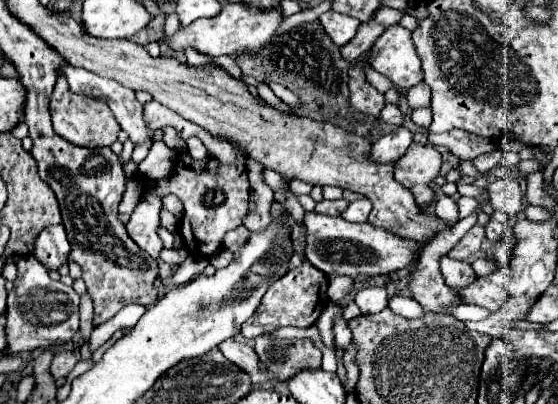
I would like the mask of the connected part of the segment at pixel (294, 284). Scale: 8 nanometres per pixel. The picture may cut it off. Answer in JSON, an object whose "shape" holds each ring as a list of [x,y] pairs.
{"shape":[[[306,257],[300,267],[290,269],[286,275],[282,275],[276,283],[268,287],[268,291],[262,297],[262,303],[258,305],[256,313],[242,325],[242,335],[248,339],[256,339],[260,335],[266,335],[278,327],[294,325],[294,327],[310,327],[318,321],[322,309],[328,305],[328,277],[320,273]]]}

